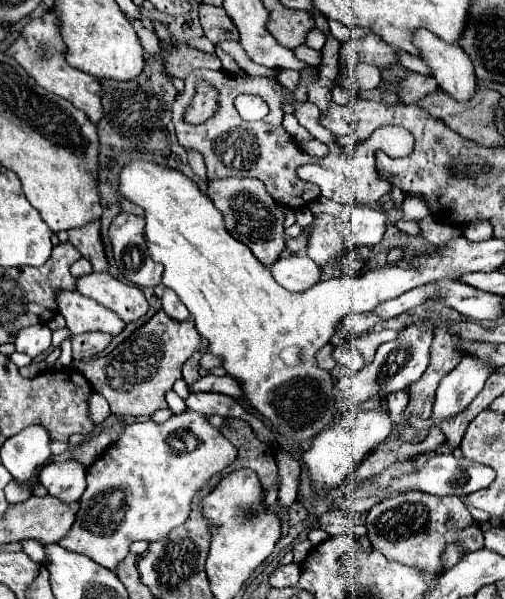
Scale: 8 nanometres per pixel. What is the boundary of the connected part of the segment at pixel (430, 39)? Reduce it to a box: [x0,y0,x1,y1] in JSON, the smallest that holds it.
[415,29,477,103]

